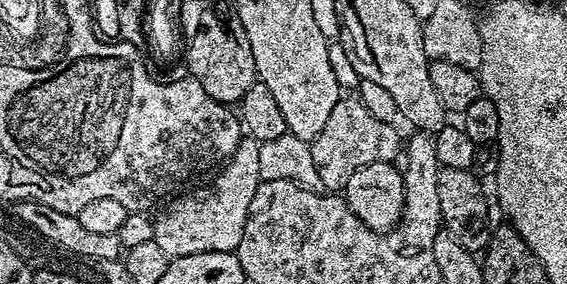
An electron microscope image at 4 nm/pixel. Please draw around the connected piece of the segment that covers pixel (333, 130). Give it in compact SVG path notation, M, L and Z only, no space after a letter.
M340 100L333 112L329 112L329 120L325 120L325 128L316 138L310 139L313 164L317 164L320 183L327 188L342 187L347 178L365 164L374 162L394 163L401 153L401 138L399 142L398 129L389 123L382 123L364 108L358 100L352 100L346 106L346 101Z

